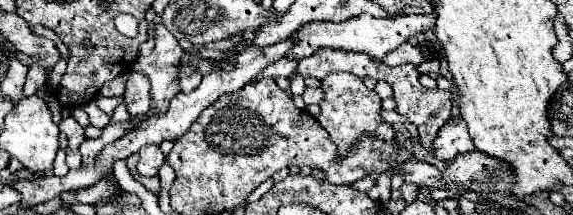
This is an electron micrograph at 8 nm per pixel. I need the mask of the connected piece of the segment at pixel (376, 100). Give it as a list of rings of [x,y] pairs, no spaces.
[[[331,74],[329,86],[321,88],[325,92],[325,100],[321,102],[321,114],[317,122],[329,132],[341,154],[349,154],[349,150],[357,146],[359,136],[363,134],[377,134],[377,138],[385,138],[385,142],[395,142],[395,130],[379,116],[381,98],[377,96],[377,92],[369,90],[361,82],[361,78],[357,78],[355,74]]]

